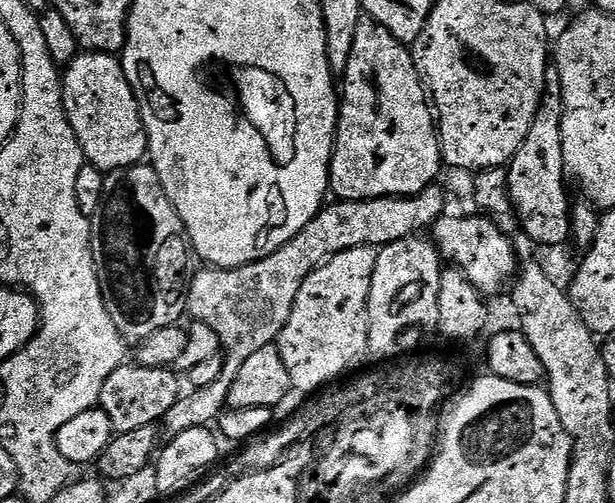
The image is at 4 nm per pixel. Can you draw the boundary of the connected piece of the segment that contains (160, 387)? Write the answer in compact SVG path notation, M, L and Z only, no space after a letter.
M124 364L119 366L105 380L101 388L98 409L109 416L116 434L137 432L137 428L145 428L145 424L162 423L163 417L177 404L181 397L179 390L180 375L174 369L162 366L161 368L145 368L138 364Z

